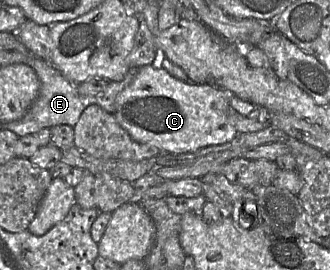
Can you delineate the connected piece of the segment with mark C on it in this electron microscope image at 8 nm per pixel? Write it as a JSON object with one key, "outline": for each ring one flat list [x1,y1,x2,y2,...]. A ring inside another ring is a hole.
{"outline":[[161,67,138,68,132,82,116,97,114,116,131,138,173,154,192,153,230,142,238,131,229,119,229,91,209,84,180,80]]}

